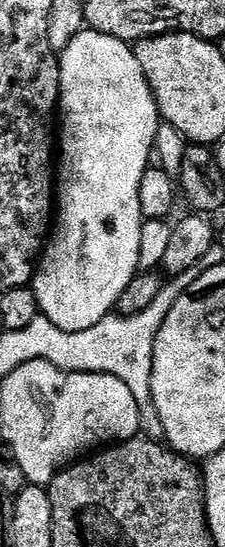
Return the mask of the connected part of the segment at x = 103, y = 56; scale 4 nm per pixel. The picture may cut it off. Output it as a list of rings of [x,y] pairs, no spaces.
[[[89,27],[83,28],[82,32],[76,35],[76,39],[72,39],[72,43],[68,43],[68,47],[61,50],[58,70],[60,71],[60,156],[56,161],[56,218],[51,235],[35,266],[34,279],[30,287],[36,295],[39,312],[61,330],[75,333],[87,330],[88,327],[95,326],[109,316],[117,306],[121,292],[139,272],[140,231],[144,220],[140,211],[140,179],[152,161],[160,114],[158,105],[154,102],[154,93],[150,90],[150,84],[146,82],[146,76],[138,62],[137,52],[127,42],[116,39],[112,35],[97,33]]]

